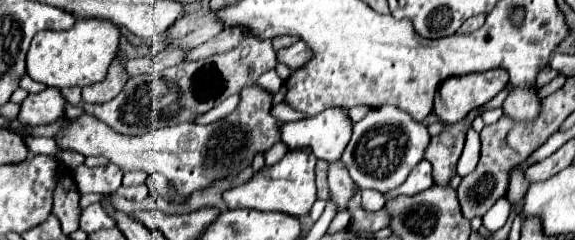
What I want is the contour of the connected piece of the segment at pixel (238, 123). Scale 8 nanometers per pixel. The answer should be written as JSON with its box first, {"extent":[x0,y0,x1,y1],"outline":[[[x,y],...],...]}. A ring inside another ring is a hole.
{"extent":[55,85,281,203],"outline":[[[259,85],[243,87],[237,109],[209,125],[179,123],[175,127],[163,127],[145,135],[129,137],[111,131],[105,123],[91,119],[91,115],[79,115],[77,119],[61,119],[63,129],[55,135],[55,143],[63,151],[75,151],[85,157],[101,155],[111,163],[125,169],[143,169],[165,175],[171,187],[171,201],[183,203],[195,191],[207,189],[219,179],[241,173],[253,163],[257,153],[265,153],[281,139],[281,121],[271,115],[273,95]]]}

